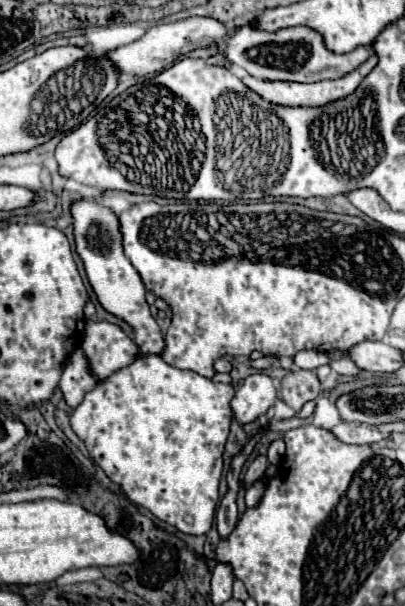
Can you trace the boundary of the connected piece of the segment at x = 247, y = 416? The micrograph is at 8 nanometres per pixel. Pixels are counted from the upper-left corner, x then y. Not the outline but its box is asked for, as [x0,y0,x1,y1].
[230,374,276,426]

